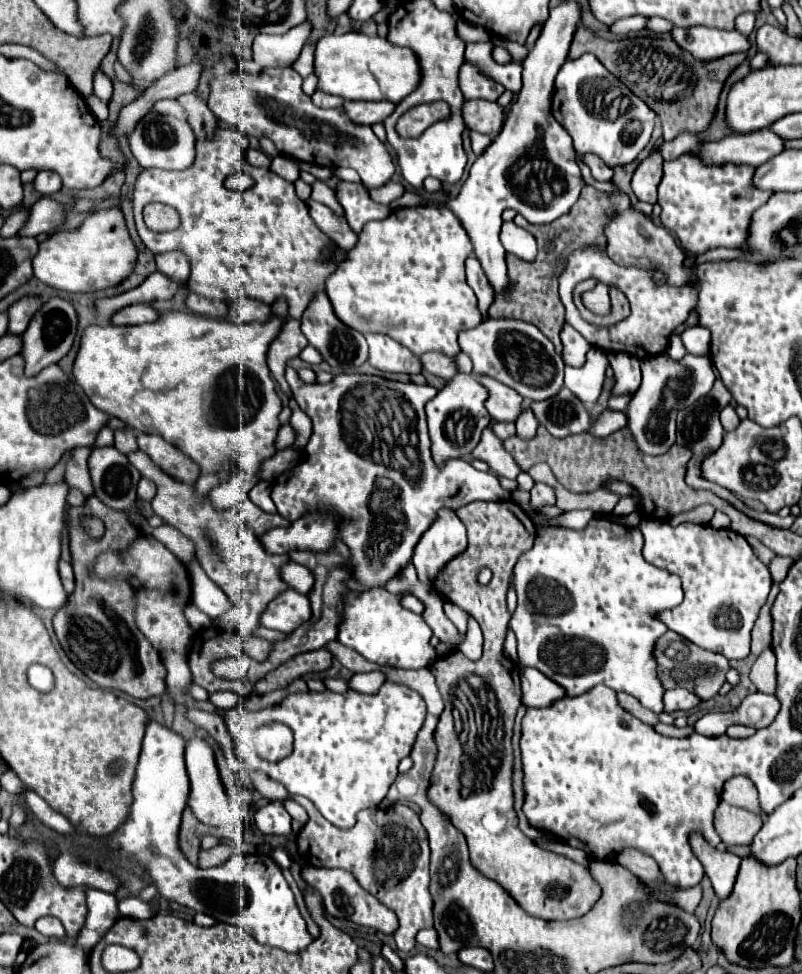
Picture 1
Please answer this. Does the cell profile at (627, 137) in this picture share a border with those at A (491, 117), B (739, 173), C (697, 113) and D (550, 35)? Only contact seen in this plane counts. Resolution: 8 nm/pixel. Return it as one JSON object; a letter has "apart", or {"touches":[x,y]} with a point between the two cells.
{"A":"apart","B":"apart","C":{"touches":[619,80]},"D":{"touches":[553,114]}}

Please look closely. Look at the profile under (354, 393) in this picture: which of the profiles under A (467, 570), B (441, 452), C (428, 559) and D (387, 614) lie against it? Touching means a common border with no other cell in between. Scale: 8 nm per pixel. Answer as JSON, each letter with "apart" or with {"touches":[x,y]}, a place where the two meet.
{"A":{"touches":[483,500]},"B":{"touches":[429,434]},"C":{"touches":[429,526]},"D":{"touches":[375,586]}}

